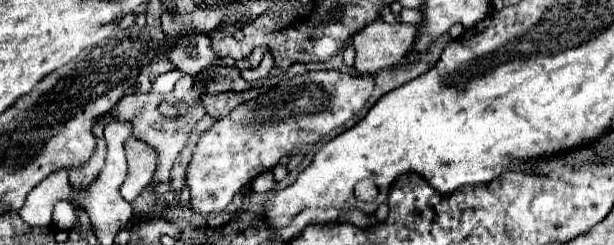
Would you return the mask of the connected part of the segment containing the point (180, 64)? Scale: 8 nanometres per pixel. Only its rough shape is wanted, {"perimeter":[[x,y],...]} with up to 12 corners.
{"perimeter":[[207,34],[181,38],[167,56],[189,76],[209,64],[233,66],[217,58]]}

